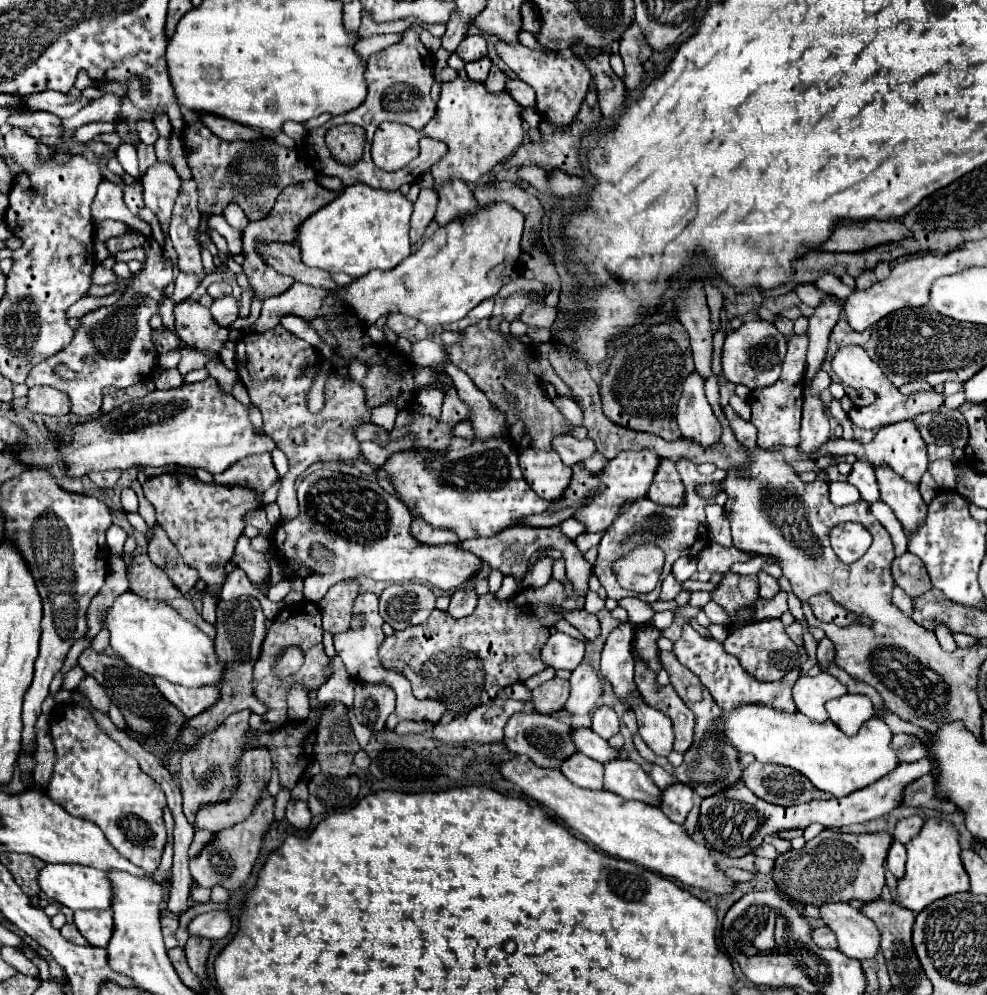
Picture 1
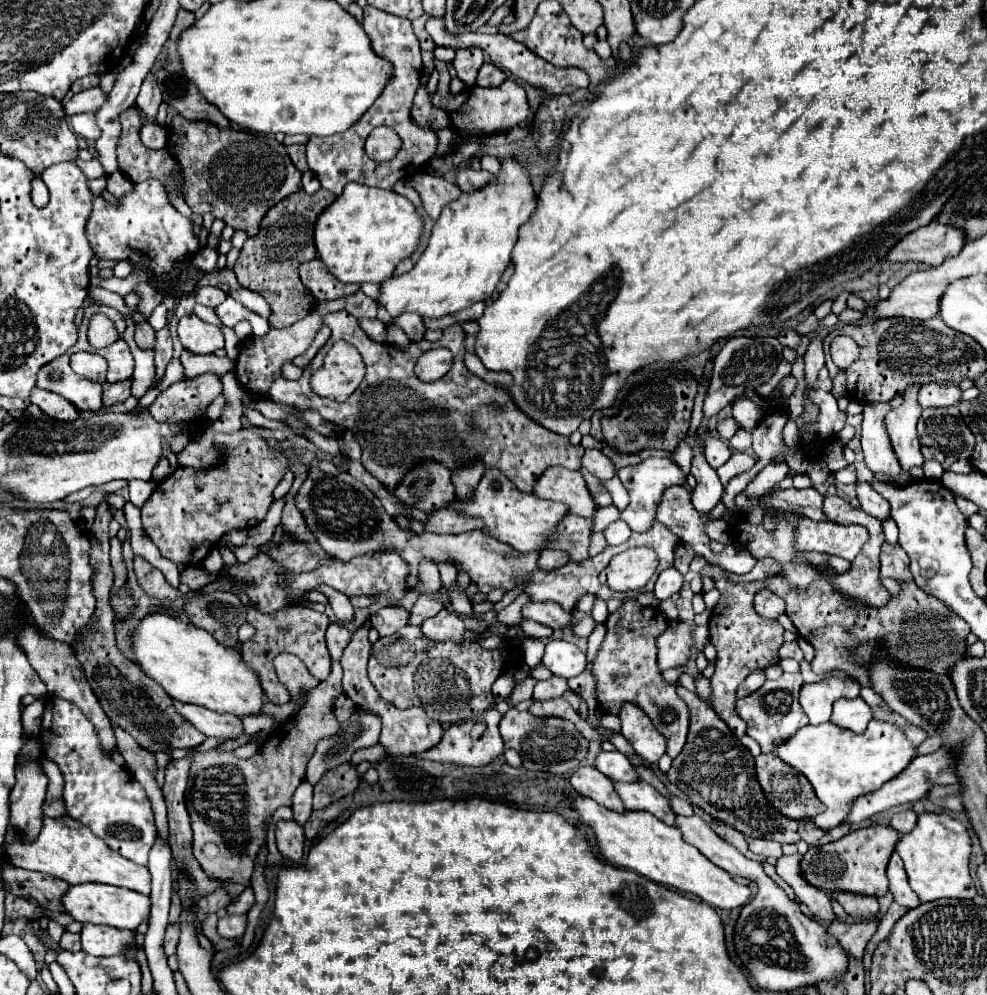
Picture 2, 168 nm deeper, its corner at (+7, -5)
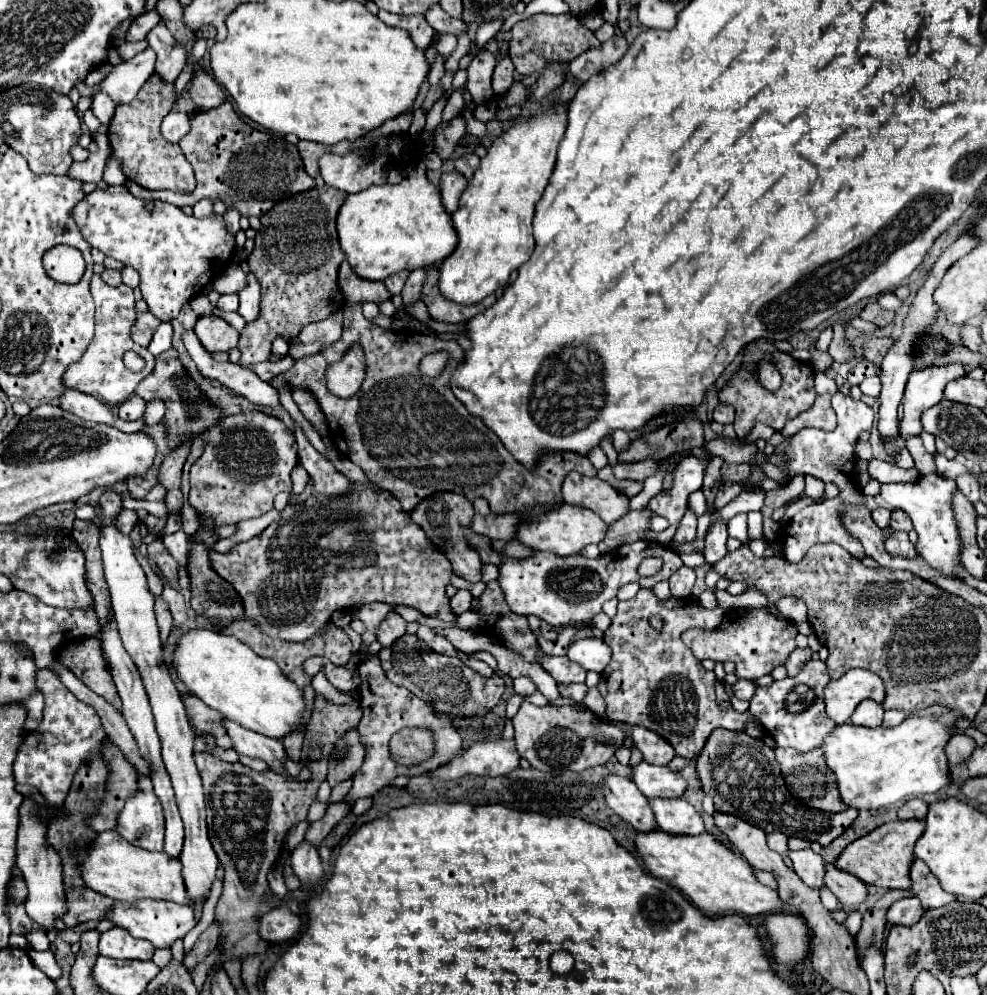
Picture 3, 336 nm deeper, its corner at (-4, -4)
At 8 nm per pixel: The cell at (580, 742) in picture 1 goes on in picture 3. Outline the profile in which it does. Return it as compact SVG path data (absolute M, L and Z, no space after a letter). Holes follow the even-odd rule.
M640 762L638 766L632 766L630 770L632 770L632 782L648 798L656 798L656 796L678 798L686 790L686 780L674 774L666 766Z

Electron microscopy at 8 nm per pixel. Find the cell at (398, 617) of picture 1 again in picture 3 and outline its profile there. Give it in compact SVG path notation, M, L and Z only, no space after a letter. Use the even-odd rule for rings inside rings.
M392 610L392 612L384 618L384 622L380 624L378 642L380 642L382 646L392 644L396 638L400 638L400 636L406 634L406 626L408 626L408 622L406 622L398 612Z

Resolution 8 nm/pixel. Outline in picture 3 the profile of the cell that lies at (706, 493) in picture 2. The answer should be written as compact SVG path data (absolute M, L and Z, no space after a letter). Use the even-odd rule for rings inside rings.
M716 520L708 528L706 548L704 548L704 556L710 566L726 556L726 540L728 540L728 524L724 520Z

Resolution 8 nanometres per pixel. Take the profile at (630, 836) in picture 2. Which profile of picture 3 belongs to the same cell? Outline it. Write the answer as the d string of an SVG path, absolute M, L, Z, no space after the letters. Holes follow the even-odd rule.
M660 828L650 830L650 832L636 832L636 852L642 858L646 870L662 880L668 880L672 886L680 888L702 912L710 914L710 916L720 916L720 914L748 914L748 916L756 916L756 914L768 914L774 910L782 908L782 900L778 898L776 890L762 886L756 878L754 878L754 870L752 866L736 852L728 850L726 846L722 846L712 834L704 832L700 836L674 836L668 834Z

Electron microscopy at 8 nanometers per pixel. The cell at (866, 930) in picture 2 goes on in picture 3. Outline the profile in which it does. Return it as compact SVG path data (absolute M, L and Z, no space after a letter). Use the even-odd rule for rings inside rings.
M900 898L896 900L896 904L892 904L888 908L888 914L886 914L886 922L888 926L894 926L894 924L902 924L902 926L912 926L920 920L920 916L924 914L924 908L920 906L920 900L918 898Z

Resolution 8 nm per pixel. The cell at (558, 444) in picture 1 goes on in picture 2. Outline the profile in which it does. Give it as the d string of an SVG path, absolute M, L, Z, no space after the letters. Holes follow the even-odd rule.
M585 449L585 457L583 457L583 467L587 467L595 477L599 479L611 479L617 469L615 465L609 461L607 455L603 455L599 449Z

